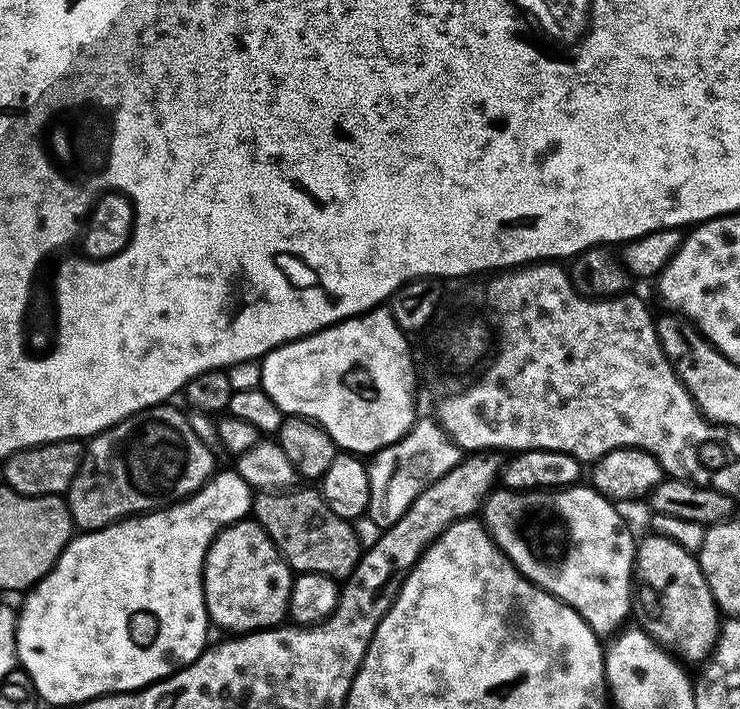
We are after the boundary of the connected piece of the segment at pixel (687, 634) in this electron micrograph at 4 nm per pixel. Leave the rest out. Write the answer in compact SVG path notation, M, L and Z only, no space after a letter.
M659 534L651 535L637 543L636 561L632 564L635 623L685 665L703 665L720 636L722 613L714 602L714 594L710 594L710 586L706 586L699 559L678 546L678 542Z

